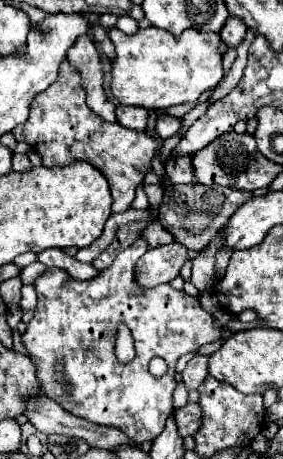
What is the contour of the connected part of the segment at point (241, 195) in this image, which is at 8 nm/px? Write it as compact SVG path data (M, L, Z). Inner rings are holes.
M188 183L188 185L168 185L164 189L164 203L158 209L158 219L164 225L166 231L174 235L174 239L188 249L200 249L206 247L210 239L216 237L220 227L232 217L232 213L254 193L250 191L234 191L234 189L222 189L222 187L204 187L200 183Z

